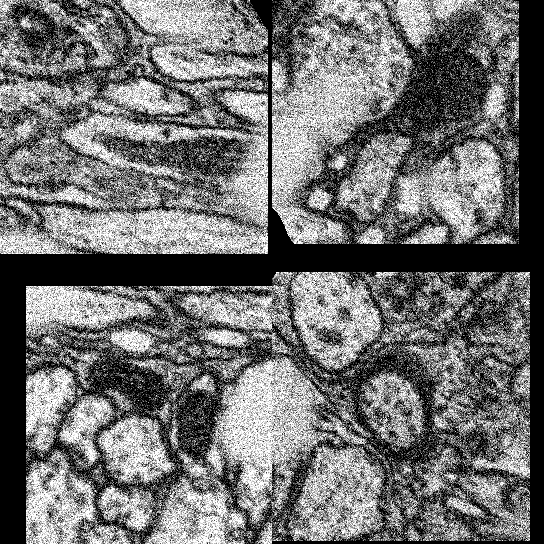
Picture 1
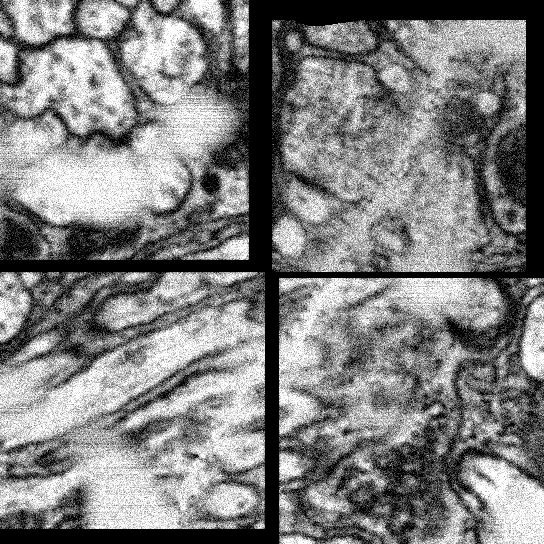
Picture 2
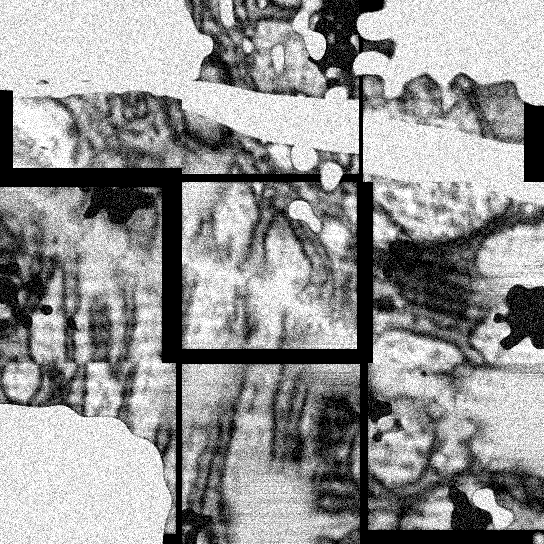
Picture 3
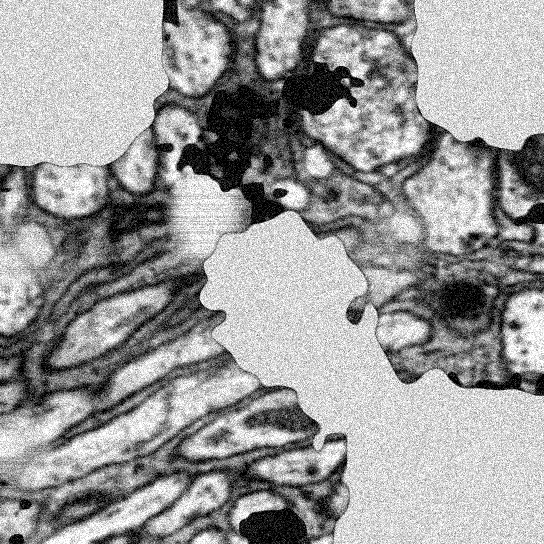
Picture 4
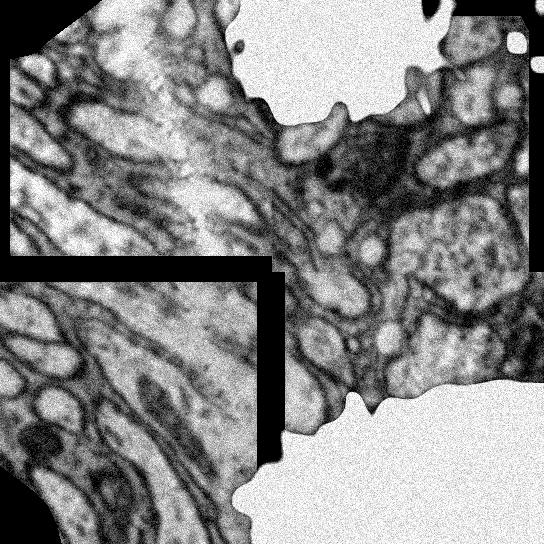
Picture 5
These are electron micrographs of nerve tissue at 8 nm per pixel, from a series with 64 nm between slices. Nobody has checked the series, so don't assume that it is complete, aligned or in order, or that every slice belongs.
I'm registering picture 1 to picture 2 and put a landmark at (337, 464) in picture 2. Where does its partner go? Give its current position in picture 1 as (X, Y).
(60, 60)

